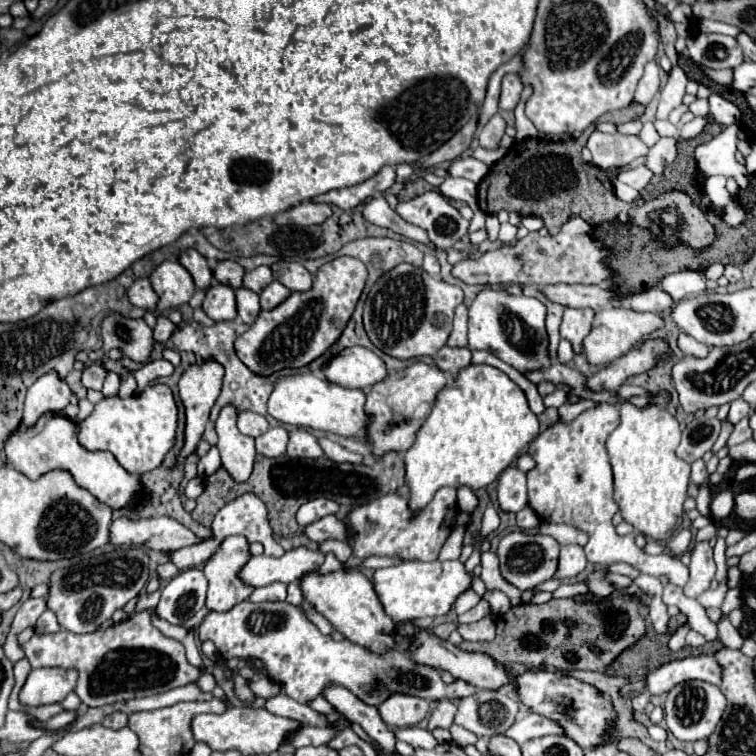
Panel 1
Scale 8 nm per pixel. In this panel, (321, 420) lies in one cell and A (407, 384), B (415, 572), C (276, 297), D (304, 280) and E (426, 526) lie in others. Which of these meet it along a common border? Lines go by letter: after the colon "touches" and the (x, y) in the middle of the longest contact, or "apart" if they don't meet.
A: touches (365, 414)
B: apart
C: apart
D: apart
E: apart

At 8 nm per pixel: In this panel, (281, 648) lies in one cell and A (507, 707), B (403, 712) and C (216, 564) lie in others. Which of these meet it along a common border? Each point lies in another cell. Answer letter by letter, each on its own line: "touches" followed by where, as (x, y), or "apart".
A: touches (465, 697)
B: touches (406, 694)
C: touches (229, 609)

